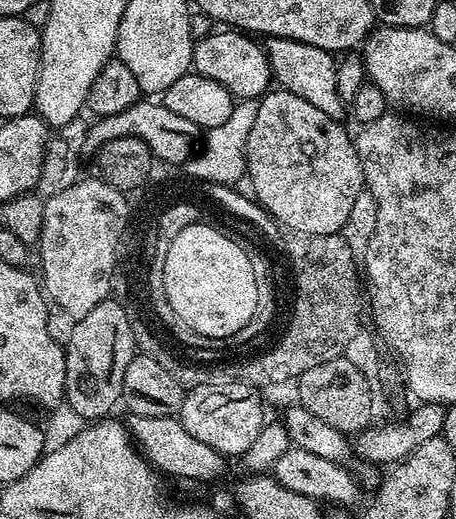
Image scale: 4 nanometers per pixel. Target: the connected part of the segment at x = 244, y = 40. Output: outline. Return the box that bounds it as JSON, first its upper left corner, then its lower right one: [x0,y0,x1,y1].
[192,28,274,100]

